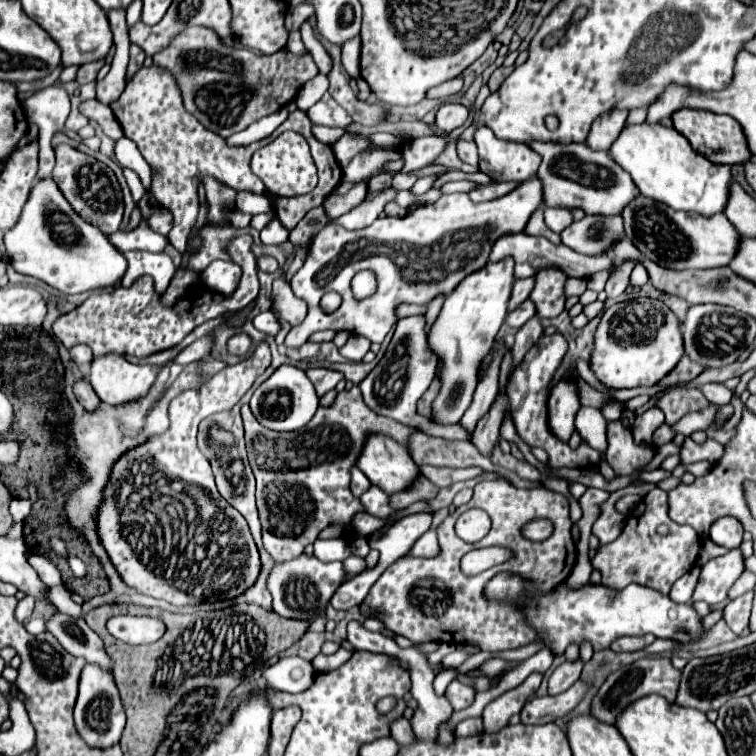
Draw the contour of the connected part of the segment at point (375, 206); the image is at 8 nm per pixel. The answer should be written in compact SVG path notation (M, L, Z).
M394 188L386 190L384 194L380 194L380 196L374 198L372 202L364 202L364 204L360 204L358 208L350 210L348 214L342 214L342 216L334 218L332 222L334 222L334 224L340 224L340 226L348 230L366 228L366 226L370 226L370 224L380 216L380 212L384 210L384 204L386 204L388 200L394 200Z

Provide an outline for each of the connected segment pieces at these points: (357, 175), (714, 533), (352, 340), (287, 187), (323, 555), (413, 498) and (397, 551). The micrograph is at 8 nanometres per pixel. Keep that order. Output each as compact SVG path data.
M372 150L372 152L362 152L358 154L342 172L342 180L346 182L356 182L364 178L372 178L374 174L382 172L382 164L386 160L396 160L398 152L396 150Z
M724 516L724 518L716 520L714 526L710 528L710 538L718 546L724 546L728 550L738 548L742 544L742 534L744 534L742 524L732 516Z
M351 335L346 344L339 349L339 353L350 361L361 361L369 351L371 342L362 336Z
M282 132L282 136L278 136L274 142L256 150L251 158L250 167L260 180L264 180L270 192L282 194L282 196L308 194L316 188L316 182L318 182L316 166L314 166L308 142L298 132Z
M344 538L334 540L316 540L314 542L314 556L322 562L334 562L334 560L346 560L350 556L350 546Z
M422 478L420 482L416 482L414 488L402 492L402 496L390 496L390 502L392 502L394 508L406 508L406 506L410 506L418 500L432 498L436 492L438 492L438 488L428 478Z
M412 514L402 518L396 526L384 532L384 538L370 540L372 548L380 550L380 564L376 566L378 572L384 572L392 562L396 562L406 550L430 528L432 514Z

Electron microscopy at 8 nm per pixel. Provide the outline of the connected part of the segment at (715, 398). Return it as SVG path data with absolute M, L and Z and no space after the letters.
M710 382L710 384L704 384L700 386L702 394L716 406L722 406L722 404L728 404L730 398L732 398L732 392L722 384L722 382Z

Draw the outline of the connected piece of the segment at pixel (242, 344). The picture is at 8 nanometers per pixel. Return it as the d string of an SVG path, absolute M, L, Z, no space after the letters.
M238 332L228 340L228 354L244 356L244 354L248 354L252 350L252 346L254 346L252 338L246 332Z

